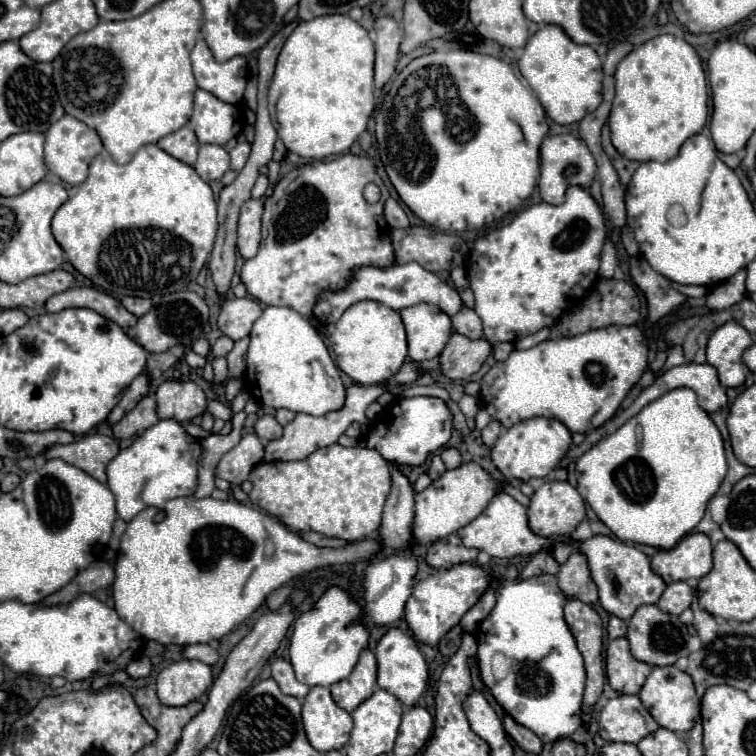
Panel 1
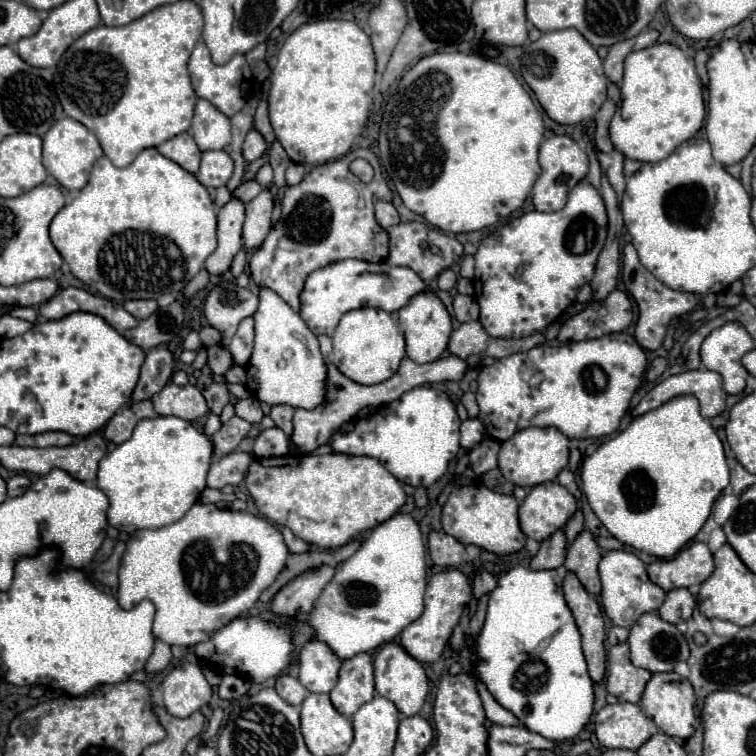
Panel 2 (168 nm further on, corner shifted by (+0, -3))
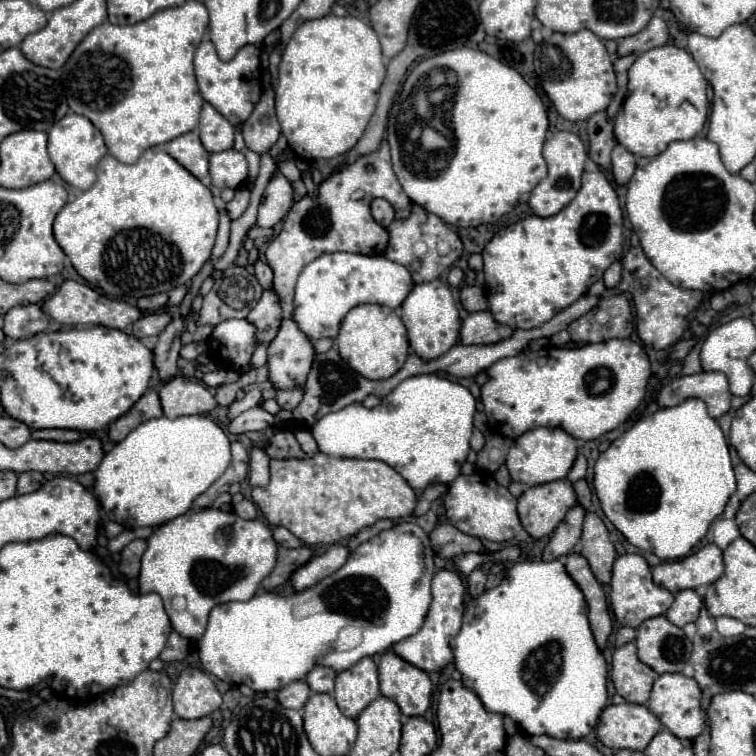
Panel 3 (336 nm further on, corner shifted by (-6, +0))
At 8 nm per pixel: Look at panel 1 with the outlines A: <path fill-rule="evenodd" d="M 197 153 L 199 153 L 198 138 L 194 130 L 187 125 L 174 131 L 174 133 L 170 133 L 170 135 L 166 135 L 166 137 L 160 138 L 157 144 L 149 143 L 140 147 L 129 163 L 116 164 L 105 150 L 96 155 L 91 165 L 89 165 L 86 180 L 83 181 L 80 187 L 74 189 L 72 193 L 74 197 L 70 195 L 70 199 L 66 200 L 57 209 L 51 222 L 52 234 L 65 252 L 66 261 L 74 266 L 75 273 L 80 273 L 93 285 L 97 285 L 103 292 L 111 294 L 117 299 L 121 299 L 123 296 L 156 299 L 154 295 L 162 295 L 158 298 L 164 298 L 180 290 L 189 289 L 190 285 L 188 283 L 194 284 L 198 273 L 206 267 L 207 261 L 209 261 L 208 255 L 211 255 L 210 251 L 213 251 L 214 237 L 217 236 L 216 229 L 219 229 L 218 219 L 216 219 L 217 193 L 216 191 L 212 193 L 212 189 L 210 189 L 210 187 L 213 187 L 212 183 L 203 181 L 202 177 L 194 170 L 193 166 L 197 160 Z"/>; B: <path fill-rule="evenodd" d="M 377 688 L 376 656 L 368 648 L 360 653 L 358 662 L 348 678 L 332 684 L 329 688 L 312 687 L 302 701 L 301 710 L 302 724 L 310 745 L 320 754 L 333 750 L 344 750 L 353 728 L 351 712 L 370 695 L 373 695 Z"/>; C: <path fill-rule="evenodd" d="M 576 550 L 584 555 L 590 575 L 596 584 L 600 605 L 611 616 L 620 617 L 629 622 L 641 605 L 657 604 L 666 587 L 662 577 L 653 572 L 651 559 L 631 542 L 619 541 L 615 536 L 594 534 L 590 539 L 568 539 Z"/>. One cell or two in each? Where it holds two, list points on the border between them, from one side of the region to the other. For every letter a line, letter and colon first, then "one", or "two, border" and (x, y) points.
A: two, border (157, 143), (176, 158), (193, 165)
B: two, border (329, 687), (333, 700), (350, 713)
C: one

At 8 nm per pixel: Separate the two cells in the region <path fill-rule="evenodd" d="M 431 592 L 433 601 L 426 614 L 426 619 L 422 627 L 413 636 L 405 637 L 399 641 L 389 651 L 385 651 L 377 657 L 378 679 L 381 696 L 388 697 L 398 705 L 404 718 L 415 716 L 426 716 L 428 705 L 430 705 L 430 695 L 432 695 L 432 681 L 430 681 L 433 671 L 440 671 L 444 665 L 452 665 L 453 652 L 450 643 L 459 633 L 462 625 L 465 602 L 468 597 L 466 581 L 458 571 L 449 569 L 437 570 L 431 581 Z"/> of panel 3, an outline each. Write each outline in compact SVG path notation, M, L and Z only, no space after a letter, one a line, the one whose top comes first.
M449 569L437 570L431 581L433 601L426 614L422 627L413 636L405 637L405 640L393 646L394 653L402 657L404 661L422 669L422 671L434 674L440 671L444 665L452 665L453 652L450 643L459 633L462 625L465 602L468 597L466 581L458 571Z
M394 650L385 651L377 657L378 679L381 696L388 697L398 705L404 718L415 716L426 716L428 705L430 705L430 695L432 695L432 675L422 671L418 667L404 661Z

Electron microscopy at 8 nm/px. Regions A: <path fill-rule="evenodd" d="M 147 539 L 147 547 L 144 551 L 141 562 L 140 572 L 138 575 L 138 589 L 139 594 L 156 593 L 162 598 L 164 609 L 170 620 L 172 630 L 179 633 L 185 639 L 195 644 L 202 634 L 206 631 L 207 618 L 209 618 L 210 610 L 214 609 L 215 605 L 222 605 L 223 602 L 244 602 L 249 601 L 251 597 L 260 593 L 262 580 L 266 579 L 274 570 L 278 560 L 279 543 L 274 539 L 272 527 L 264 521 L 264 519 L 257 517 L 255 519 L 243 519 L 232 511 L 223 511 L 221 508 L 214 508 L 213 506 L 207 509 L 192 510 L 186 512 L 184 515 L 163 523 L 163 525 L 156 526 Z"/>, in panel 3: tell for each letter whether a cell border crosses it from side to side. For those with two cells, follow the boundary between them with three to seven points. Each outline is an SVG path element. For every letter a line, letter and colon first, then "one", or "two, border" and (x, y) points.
A: one

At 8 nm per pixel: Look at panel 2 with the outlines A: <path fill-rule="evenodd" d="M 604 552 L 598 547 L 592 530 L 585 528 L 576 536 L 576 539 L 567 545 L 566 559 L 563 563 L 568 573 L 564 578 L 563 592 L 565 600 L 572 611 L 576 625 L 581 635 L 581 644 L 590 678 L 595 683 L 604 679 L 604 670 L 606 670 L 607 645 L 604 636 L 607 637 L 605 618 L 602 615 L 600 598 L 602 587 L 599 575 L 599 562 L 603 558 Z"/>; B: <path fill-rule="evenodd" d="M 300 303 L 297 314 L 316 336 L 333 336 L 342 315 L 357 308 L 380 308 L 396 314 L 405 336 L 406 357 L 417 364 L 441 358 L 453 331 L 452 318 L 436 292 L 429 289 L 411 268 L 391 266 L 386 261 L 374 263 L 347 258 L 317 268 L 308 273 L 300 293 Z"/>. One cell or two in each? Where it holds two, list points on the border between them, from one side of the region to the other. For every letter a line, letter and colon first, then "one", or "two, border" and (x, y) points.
A: two, border (568, 571), (573, 571), (583, 587), (597, 598)
B: two, border (427, 288), (417, 292), (396, 314)

